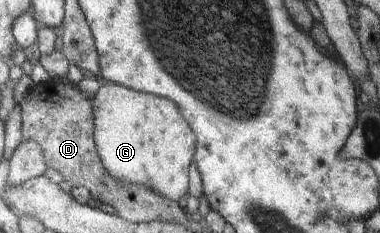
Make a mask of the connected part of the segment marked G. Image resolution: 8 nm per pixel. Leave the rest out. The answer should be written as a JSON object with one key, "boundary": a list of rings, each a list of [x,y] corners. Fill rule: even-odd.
{"boundary":[[[107,82],[93,100],[94,139],[109,173],[122,183],[139,183],[179,201],[187,191],[187,167],[195,157],[196,137],[180,109],[163,97]]]}

